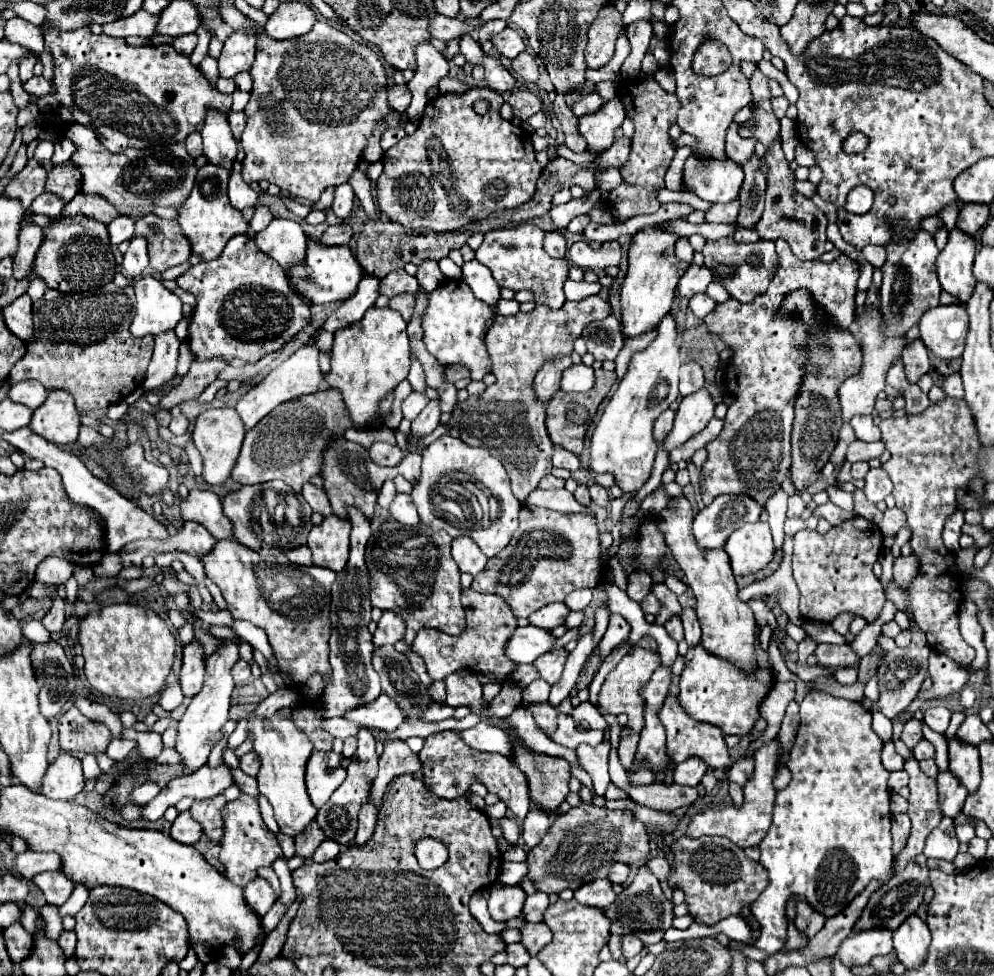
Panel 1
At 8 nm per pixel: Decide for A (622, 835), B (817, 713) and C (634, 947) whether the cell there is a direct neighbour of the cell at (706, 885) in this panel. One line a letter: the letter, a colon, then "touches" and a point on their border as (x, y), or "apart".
A: apart
B: touches (768, 882)
C: apart

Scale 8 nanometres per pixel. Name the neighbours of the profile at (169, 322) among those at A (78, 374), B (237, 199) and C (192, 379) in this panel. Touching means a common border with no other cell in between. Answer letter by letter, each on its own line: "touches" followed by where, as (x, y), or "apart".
A: touches (132, 318)
B: apart
C: apart

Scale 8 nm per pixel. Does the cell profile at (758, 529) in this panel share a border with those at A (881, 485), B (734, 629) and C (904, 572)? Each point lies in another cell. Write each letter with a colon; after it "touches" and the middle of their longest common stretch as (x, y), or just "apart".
A: apart
B: touches (729, 561)
C: apart

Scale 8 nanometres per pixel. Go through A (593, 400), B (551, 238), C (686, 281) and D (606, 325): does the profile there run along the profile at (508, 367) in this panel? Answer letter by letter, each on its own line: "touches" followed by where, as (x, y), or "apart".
A: touches (546, 427)
B: apart
C: apart
D: touches (593, 321)

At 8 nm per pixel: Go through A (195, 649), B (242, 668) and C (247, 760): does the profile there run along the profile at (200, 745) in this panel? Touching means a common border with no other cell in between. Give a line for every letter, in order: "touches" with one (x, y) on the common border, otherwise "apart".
A: touches (202, 682)
B: touches (233, 666)
C: apart

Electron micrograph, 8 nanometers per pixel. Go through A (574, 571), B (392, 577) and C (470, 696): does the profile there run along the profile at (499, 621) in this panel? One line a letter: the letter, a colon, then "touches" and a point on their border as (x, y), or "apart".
A: touches (496, 595)
B: touches (444, 631)
C: touches (459, 671)

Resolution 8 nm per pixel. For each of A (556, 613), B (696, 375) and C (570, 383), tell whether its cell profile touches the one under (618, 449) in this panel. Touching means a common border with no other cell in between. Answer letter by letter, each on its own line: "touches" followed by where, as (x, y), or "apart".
A: apart
B: touches (678, 378)
C: apart

